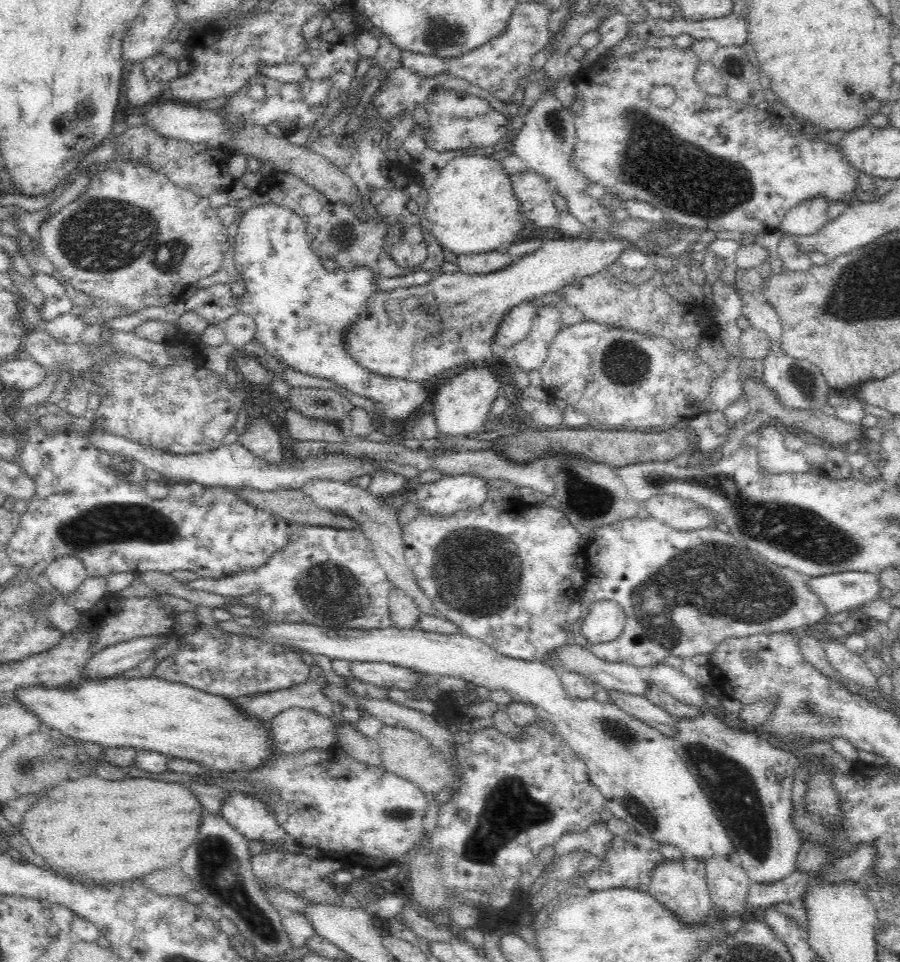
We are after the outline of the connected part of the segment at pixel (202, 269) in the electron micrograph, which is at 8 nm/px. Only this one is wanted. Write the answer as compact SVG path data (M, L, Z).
M111 161L106 170L99 172L91 177L86 190L72 200L70 204L66 204L56 214L47 217L38 228L38 253L46 255L55 268L56 275L70 287L85 292L93 300L91 307L84 307L81 319L85 324L99 324L108 320L112 320L117 316L132 314L148 306L164 306L170 302L178 302L183 300L183 293L190 284L198 283L198 280L214 274L220 268L220 262L224 258L224 254L230 250L232 245L228 242L226 232L227 226L222 224L220 217L217 215L217 209L210 206L208 198L198 196L195 192L177 186L166 176L158 174L150 167L142 167L141 165L128 164L125 162Z

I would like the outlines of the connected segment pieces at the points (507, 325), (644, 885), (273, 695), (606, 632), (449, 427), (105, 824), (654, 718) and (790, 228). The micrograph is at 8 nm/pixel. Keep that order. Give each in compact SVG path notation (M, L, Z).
M526 301L525 303L514 305L514 308L511 308L504 315L498 325L493 343L508 349L524 340L532 328L532 321L538 304L537 302Z
M631 830L626 836L614 837L608 846L607 854L599 870L593 871L584 882L587 889L600 892L610 888L634 889L647 892L653 871L658 864L667 861L682 861L686 854L674 845L662 844L656 840L641 836Z
M321 673L316 679L307 680L305 683L290 686L290 688L280 688L272 692L260 692L252 696L240 696L238 698L228 698L236 707L240 707L248 717L254 717L262 723L262 727L269 728L271 720L283 710L289 708L302 708L312 710L325 717L335 718L331 711L328 697L320 688L327 684L326 677Z
M610 600L594 601L587 608L587 616L582 619L582 631L580 638L592 644L607 643L618 638L624 629L626 622L626 613L622 611L622 607L618 603Z
M471 366L464 370L462 374L454 376L452 380L440 388L434 400L434 412L436 427L438 430L437 438L446 435L448 440L452 437L468 437L478 434L485 427L487 417L490 413L490 406L497 398L497 393L501 386L501 381L492 374L490 367Z
M92 774L78 776L50 789L26 810L16 828L55 875L88 877L96 883L119 883L178 865L197 836L203 811L196 795L182 783L136 777L112 782Z
M607 690L609 702L618 708L631 714L634 718L649 724L652 728L662 733L664 737L673 740L677 733L675 718L648 700L647 696L638 696L620 692L618 690Z
M825 196L800 200L800 204L796 204L783 216L780 230L795 234L796 237L817 233L829 222L829 204Z

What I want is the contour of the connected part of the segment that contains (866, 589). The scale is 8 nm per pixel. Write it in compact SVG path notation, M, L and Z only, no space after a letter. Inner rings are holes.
M853 570L808 576L806 585L818 595L829 616L874 600L880 594L877 575Z

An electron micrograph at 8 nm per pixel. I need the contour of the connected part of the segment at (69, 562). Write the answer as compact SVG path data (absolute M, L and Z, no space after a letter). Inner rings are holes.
M64 555L53 560L46 567L44 575L49 584L64 598L71 597L88 577L84 563L76 555Z

